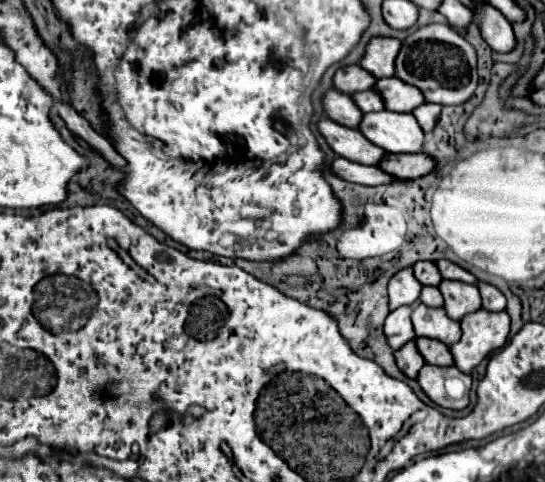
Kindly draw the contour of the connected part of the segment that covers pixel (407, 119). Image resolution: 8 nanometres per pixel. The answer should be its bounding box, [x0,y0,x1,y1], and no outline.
[358,110,424,154]

